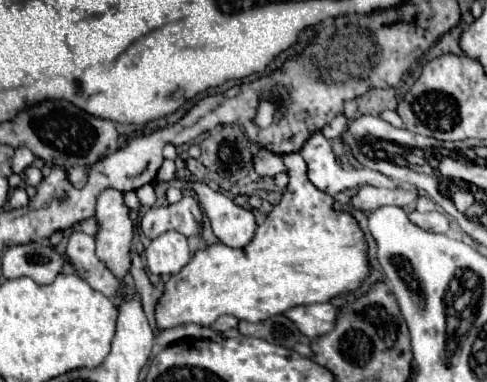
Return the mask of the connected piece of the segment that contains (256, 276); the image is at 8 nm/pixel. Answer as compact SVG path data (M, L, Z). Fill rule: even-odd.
M285 154L283 162L289 168L289 186L257 228L253 242L241 250L225 244L199 250L177 276L169 278L155 310L161 330L189 322L211 326L223 314L263 322L295 306L349 294L369 276L367 242L357 220L349 212L335 210L335 200L307 182L301 154Z

